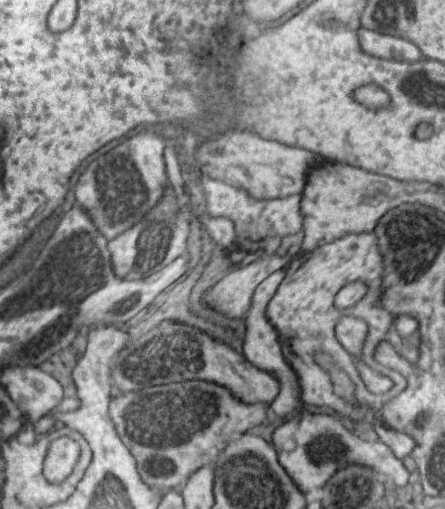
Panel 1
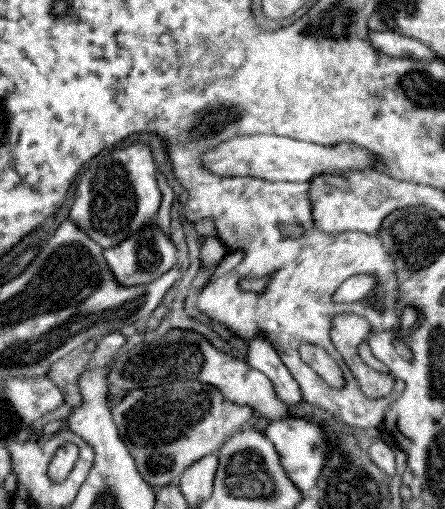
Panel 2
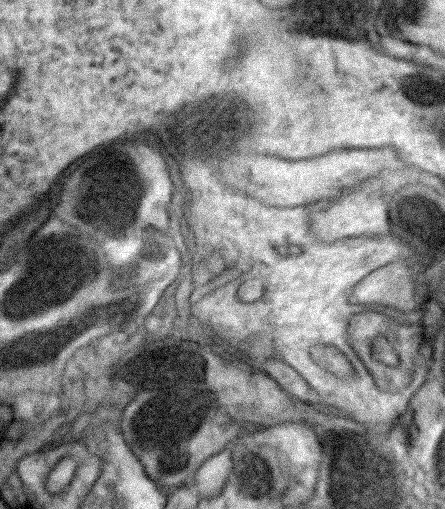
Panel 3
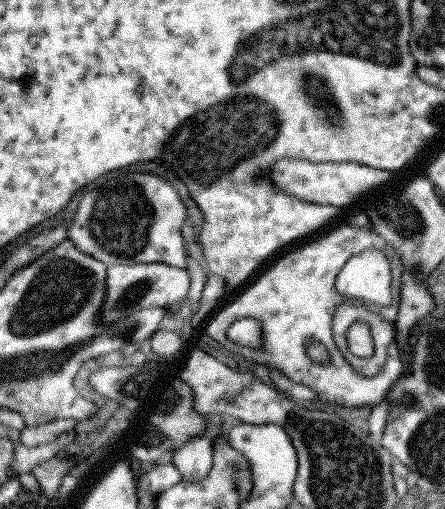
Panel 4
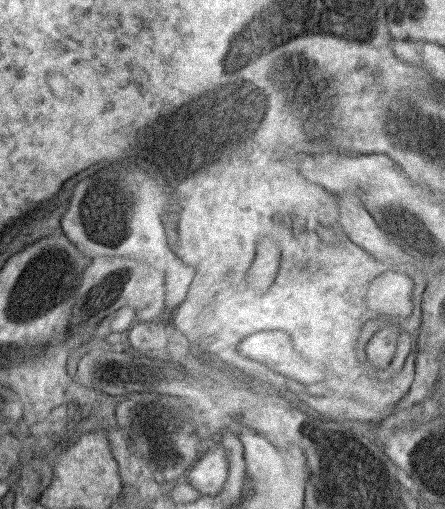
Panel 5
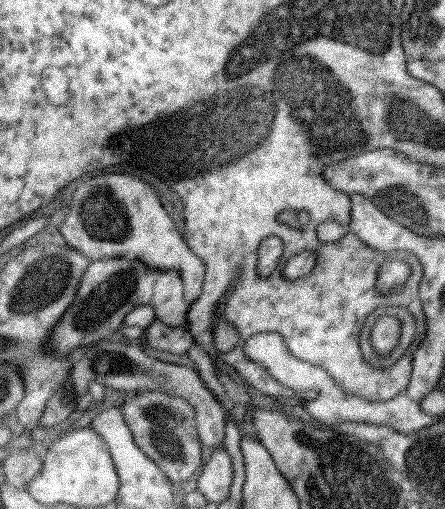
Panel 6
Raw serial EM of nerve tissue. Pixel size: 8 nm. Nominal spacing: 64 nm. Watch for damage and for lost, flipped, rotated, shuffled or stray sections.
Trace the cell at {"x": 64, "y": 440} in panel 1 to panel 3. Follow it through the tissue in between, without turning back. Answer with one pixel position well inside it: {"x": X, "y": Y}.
{"x": 63, "y": 473}

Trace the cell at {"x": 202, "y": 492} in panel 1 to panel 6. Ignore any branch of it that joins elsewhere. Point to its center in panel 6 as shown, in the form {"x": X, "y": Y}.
{"x": 215, "y": 483}

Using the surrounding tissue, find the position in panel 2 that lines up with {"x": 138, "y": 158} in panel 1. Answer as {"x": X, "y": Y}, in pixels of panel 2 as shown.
{"x": 130, "y": 162}

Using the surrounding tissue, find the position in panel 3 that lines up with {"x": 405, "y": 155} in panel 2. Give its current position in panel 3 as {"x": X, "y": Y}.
{"x": 405, "y": 146}

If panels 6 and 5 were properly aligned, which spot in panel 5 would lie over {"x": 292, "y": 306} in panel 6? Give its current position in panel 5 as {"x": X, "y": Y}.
{"x": 299, "y": 305}

